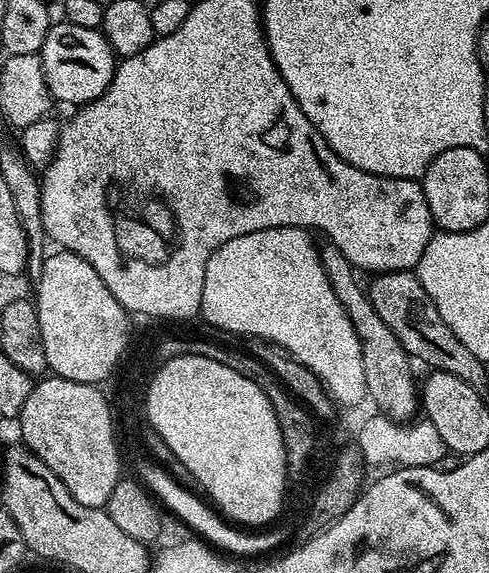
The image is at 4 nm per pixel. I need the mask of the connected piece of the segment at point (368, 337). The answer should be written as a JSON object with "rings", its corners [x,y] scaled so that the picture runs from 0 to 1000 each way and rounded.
{"rings":[[[671,424],[658,426],[652,447],[673,497],[685,508],[693,529],[710,543],[710,557],[718,557],[718,571],[726,571],[726,585],[734,592],[734,606],[742,620],[742,654],[746,656],[746,682],[753,698],[773,707],[777,719],[802,735],[828,738],[847,726],[845,719],[857,714],[857,672],[845,667],[840,625],[824,599],[808,592],[808,583],[783,557],[775,557],[775,543],[759,529],[748,499],[730,492],[732,471],[706,447],[693,431]]]}

